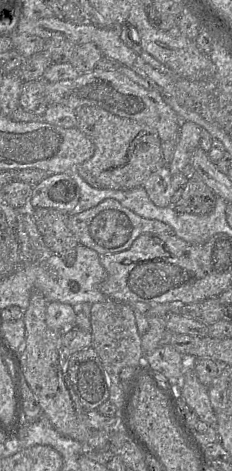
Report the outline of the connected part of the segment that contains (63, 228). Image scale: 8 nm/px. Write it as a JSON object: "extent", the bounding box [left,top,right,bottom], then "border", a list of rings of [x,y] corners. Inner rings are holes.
{"extent":[31,208,79,266],"border":[[[52,208],[33,209],[31,214],[45,245],[68,266],[72,266],[79,243],[68,228],[70,214]]]}

